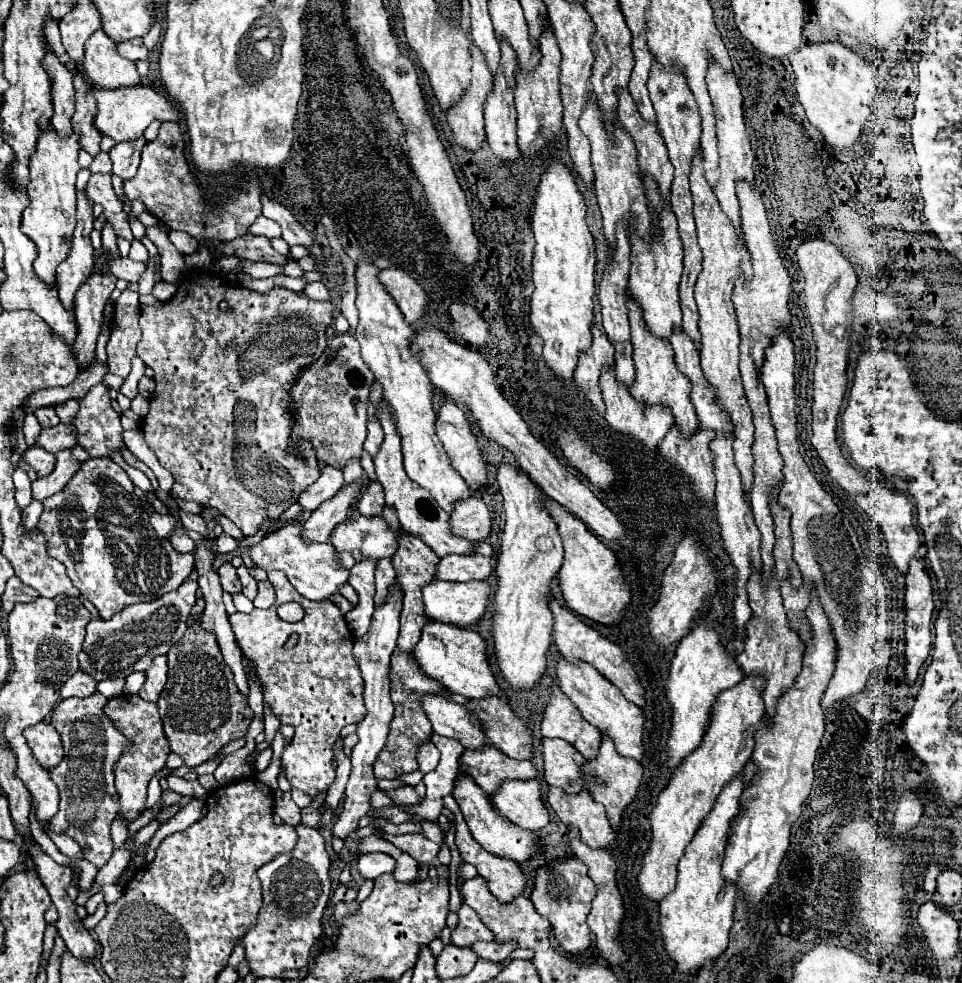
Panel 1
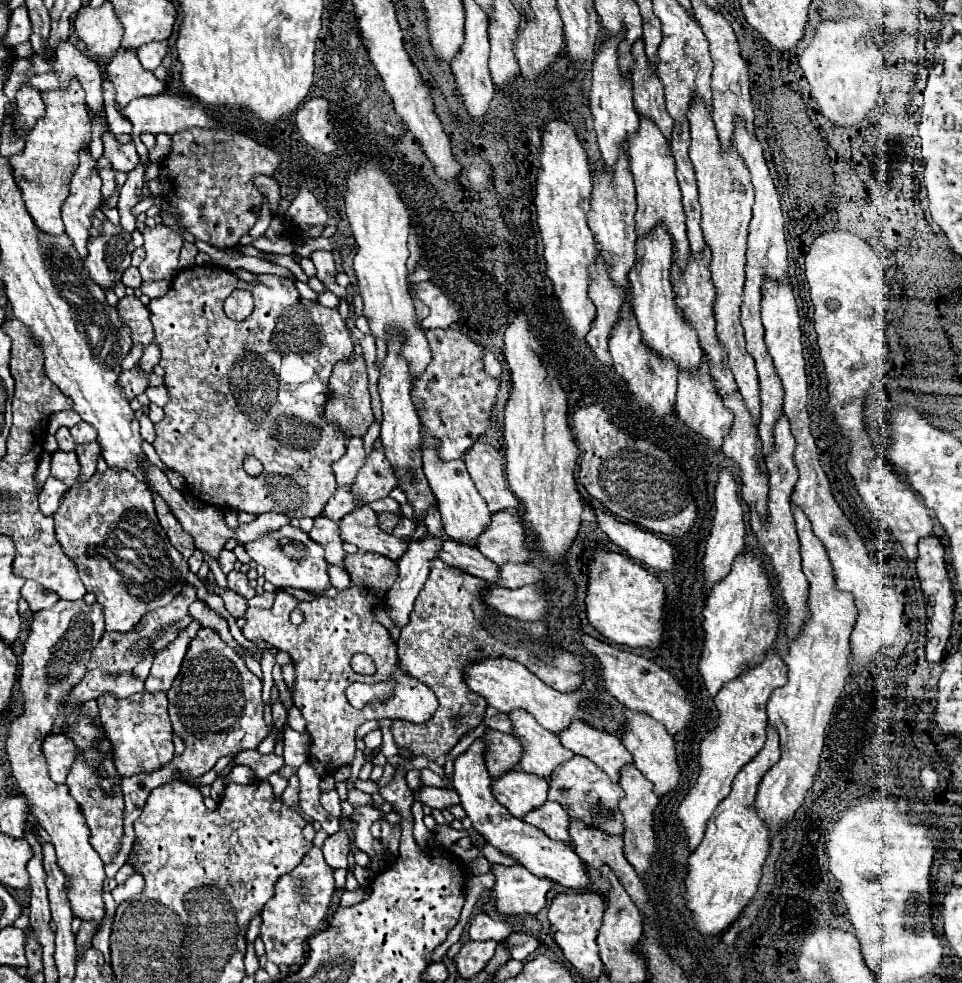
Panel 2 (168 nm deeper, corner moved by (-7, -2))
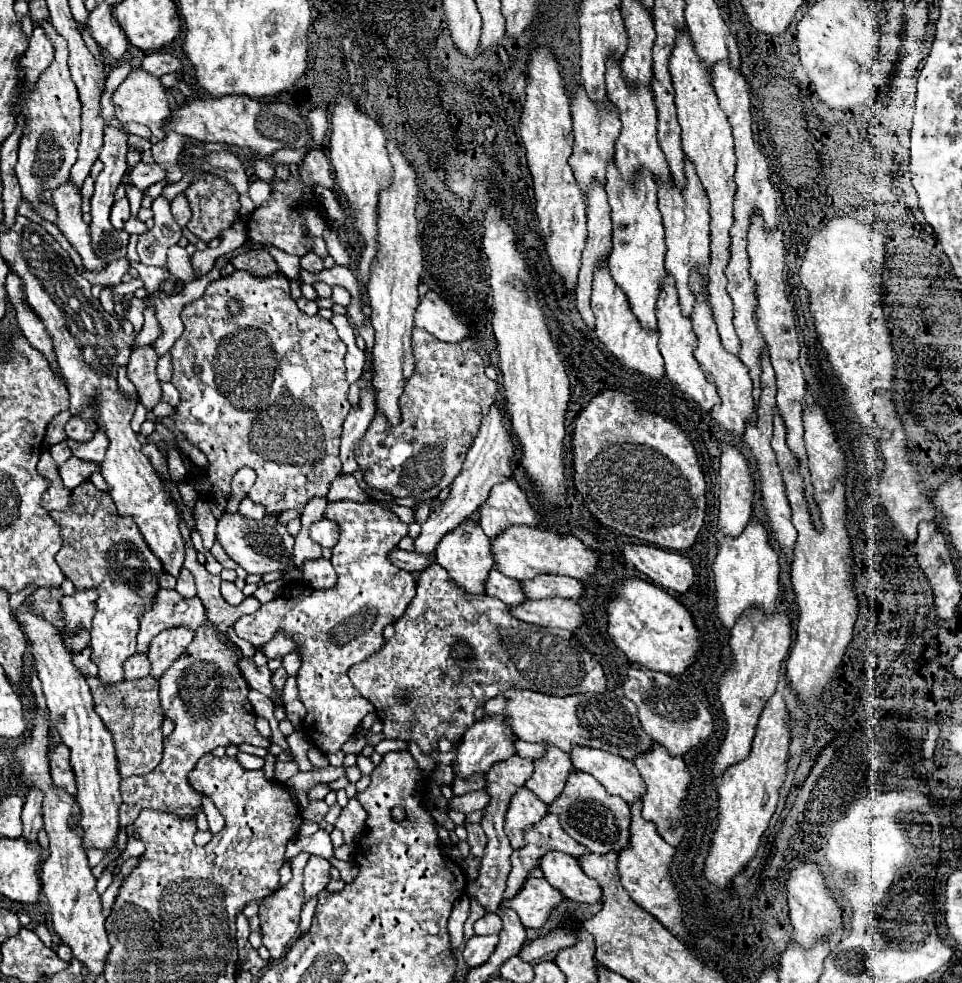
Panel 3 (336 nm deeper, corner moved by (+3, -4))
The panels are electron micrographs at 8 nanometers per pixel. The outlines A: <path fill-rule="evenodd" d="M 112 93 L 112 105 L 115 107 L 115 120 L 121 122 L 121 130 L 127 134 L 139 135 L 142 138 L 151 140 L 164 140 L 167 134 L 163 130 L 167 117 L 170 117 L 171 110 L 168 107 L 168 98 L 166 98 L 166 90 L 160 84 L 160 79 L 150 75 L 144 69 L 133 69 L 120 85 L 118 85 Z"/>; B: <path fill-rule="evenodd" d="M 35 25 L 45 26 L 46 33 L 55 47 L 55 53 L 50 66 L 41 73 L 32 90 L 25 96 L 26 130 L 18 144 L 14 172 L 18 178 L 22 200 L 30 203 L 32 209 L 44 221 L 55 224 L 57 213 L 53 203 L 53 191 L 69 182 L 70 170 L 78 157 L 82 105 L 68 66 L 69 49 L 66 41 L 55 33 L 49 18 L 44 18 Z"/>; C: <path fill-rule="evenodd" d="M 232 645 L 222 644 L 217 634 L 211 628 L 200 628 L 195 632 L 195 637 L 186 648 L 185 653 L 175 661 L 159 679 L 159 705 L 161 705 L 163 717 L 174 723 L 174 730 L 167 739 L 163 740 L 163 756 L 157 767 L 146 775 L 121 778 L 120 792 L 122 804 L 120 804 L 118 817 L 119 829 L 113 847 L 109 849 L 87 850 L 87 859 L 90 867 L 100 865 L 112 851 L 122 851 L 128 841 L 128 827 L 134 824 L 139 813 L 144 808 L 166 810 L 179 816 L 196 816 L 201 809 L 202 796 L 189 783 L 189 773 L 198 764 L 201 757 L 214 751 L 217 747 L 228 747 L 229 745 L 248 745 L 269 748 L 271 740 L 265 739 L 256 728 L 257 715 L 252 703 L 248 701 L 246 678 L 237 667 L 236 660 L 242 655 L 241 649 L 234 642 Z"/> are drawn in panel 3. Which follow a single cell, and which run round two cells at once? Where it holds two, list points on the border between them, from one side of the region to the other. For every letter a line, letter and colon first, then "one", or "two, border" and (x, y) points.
A: two, border (122, 124), (131, 121), (139, 122), (149, 129), (152, 136)
B: one
C: one

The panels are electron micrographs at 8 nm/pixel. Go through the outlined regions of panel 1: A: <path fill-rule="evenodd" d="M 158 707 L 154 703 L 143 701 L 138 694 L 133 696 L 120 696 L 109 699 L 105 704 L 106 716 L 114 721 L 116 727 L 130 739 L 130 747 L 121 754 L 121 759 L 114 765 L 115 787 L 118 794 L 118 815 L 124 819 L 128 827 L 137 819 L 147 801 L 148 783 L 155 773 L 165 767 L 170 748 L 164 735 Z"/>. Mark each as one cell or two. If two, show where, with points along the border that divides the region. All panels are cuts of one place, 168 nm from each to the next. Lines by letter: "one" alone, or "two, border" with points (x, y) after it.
A: one

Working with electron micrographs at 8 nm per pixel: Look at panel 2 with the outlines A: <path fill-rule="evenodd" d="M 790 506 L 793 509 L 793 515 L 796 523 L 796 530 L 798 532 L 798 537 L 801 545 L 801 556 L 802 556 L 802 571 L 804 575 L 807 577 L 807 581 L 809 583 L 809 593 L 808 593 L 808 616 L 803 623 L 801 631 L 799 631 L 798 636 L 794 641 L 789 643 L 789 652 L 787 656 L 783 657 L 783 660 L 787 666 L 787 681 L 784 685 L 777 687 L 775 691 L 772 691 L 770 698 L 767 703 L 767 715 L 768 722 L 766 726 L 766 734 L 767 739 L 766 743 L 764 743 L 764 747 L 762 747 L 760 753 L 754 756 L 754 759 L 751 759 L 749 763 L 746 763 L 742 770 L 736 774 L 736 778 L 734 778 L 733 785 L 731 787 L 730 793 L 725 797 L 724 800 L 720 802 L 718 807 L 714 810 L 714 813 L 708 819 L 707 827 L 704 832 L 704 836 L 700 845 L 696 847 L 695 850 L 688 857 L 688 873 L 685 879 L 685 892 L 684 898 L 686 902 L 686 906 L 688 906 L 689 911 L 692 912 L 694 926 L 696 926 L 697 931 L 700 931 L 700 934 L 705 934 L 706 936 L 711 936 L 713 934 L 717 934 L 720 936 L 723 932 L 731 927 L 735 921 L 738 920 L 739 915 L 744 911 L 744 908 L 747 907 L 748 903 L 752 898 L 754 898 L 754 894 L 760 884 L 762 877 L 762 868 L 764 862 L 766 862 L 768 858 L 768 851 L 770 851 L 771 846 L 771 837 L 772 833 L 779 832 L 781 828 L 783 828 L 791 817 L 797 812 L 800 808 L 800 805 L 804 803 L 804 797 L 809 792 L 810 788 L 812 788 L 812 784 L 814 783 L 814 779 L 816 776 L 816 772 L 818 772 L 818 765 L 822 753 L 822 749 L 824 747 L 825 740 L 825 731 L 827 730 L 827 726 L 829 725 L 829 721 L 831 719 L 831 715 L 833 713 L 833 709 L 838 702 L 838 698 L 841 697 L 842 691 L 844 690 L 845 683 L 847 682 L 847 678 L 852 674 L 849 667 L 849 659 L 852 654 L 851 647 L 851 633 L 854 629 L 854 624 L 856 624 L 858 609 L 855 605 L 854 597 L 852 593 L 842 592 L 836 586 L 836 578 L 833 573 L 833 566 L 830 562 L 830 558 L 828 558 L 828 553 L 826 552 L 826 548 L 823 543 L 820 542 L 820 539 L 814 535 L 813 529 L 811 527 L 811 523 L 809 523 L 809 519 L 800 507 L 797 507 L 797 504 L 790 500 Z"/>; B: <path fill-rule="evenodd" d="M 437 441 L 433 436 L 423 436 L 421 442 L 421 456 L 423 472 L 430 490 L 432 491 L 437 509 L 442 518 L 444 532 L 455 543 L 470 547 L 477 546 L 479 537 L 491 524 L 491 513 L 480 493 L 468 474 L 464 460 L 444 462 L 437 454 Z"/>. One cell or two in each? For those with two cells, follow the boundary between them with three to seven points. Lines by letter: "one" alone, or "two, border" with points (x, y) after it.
A: two, border (767, 724), (776, 730), (779, 737), (780, 755), (760, 780), (754, 807), (772, 832)
B: one

